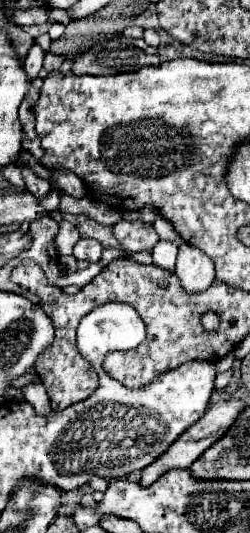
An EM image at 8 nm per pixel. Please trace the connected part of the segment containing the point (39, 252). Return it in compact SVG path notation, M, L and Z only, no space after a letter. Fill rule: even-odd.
M42 217L30 223L32 245L26 251L26 261L36 261L42 267L48 283L54 287L60 287L60 289L66 285L84 287L100 273L100 267L96 267L96 273L66 273L62 265L58 263L58 253L56 253L56 243L54 243L58 229L60 227L52 217Z

